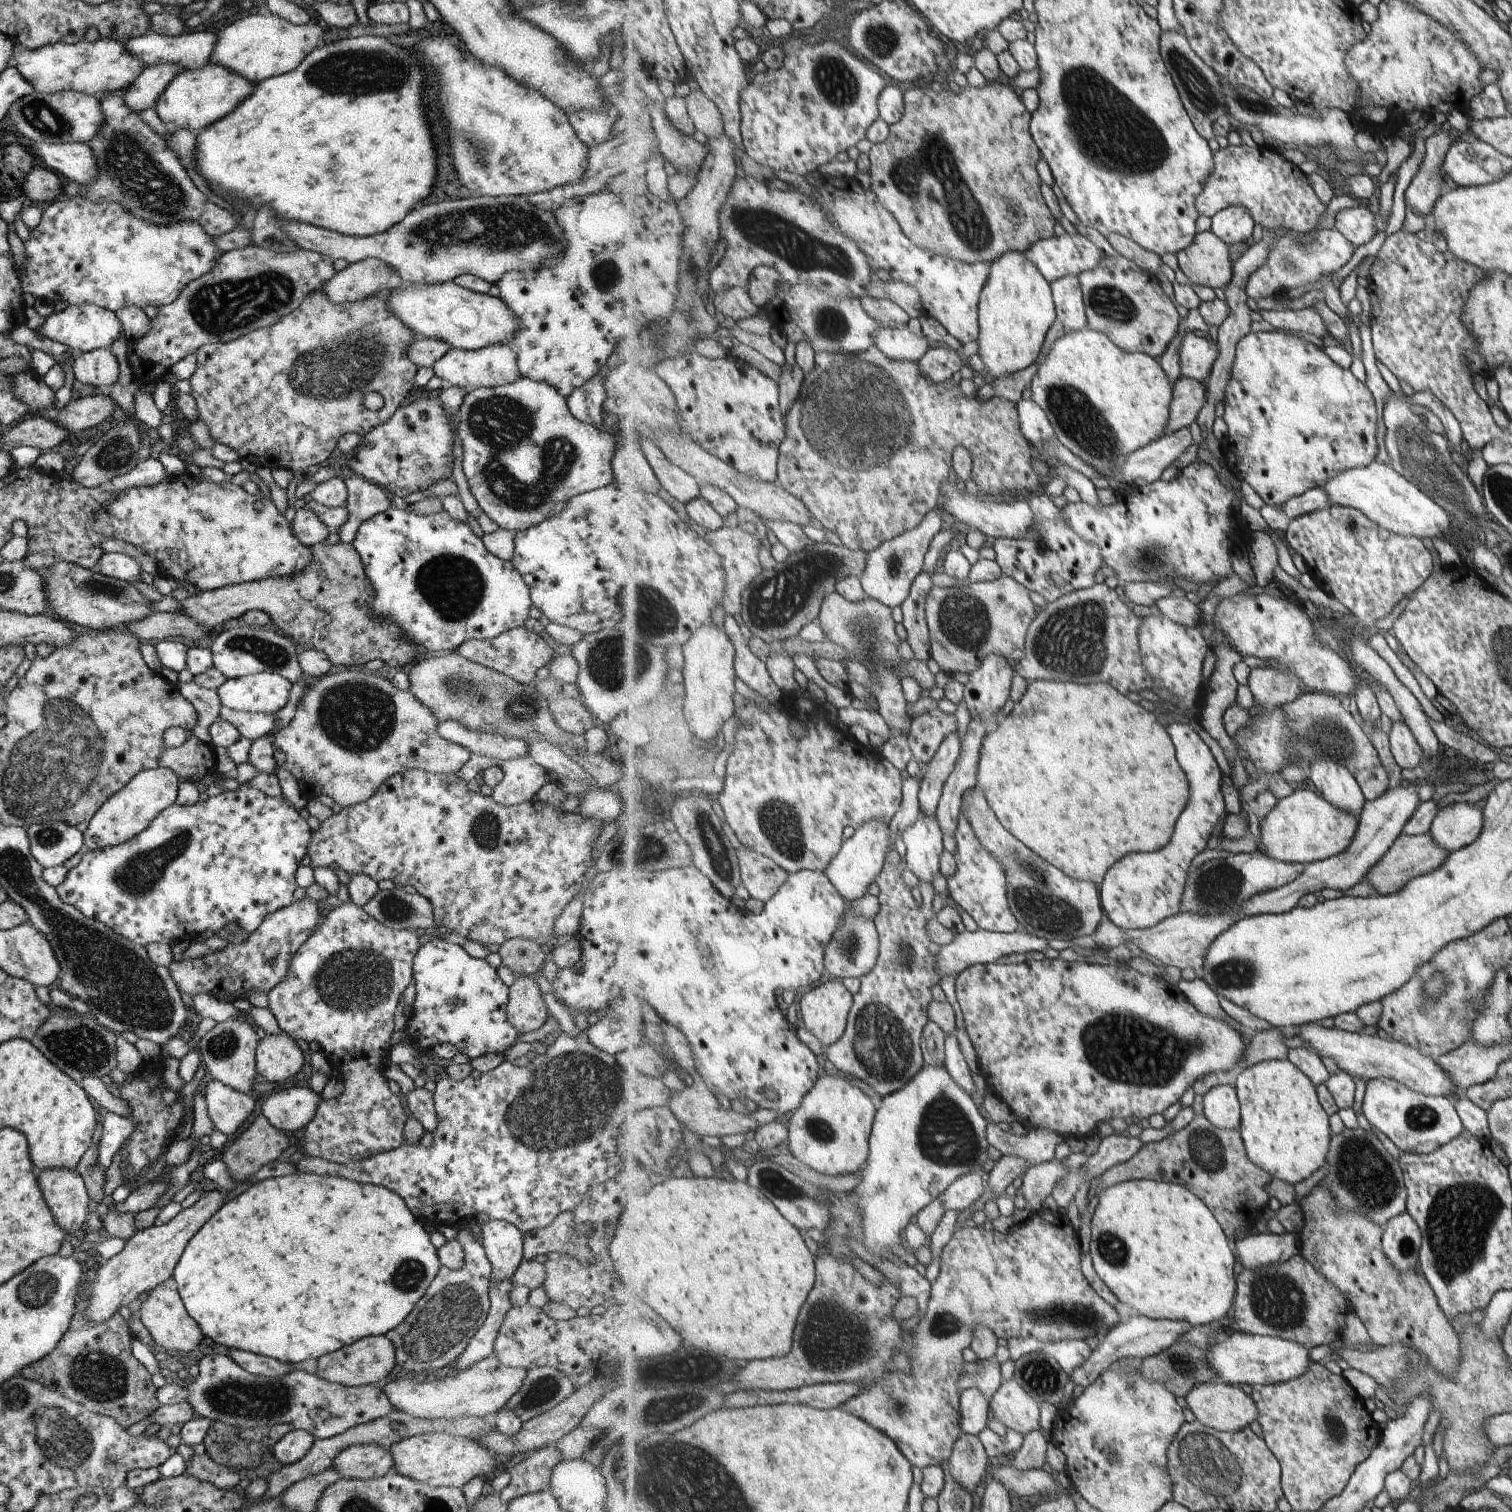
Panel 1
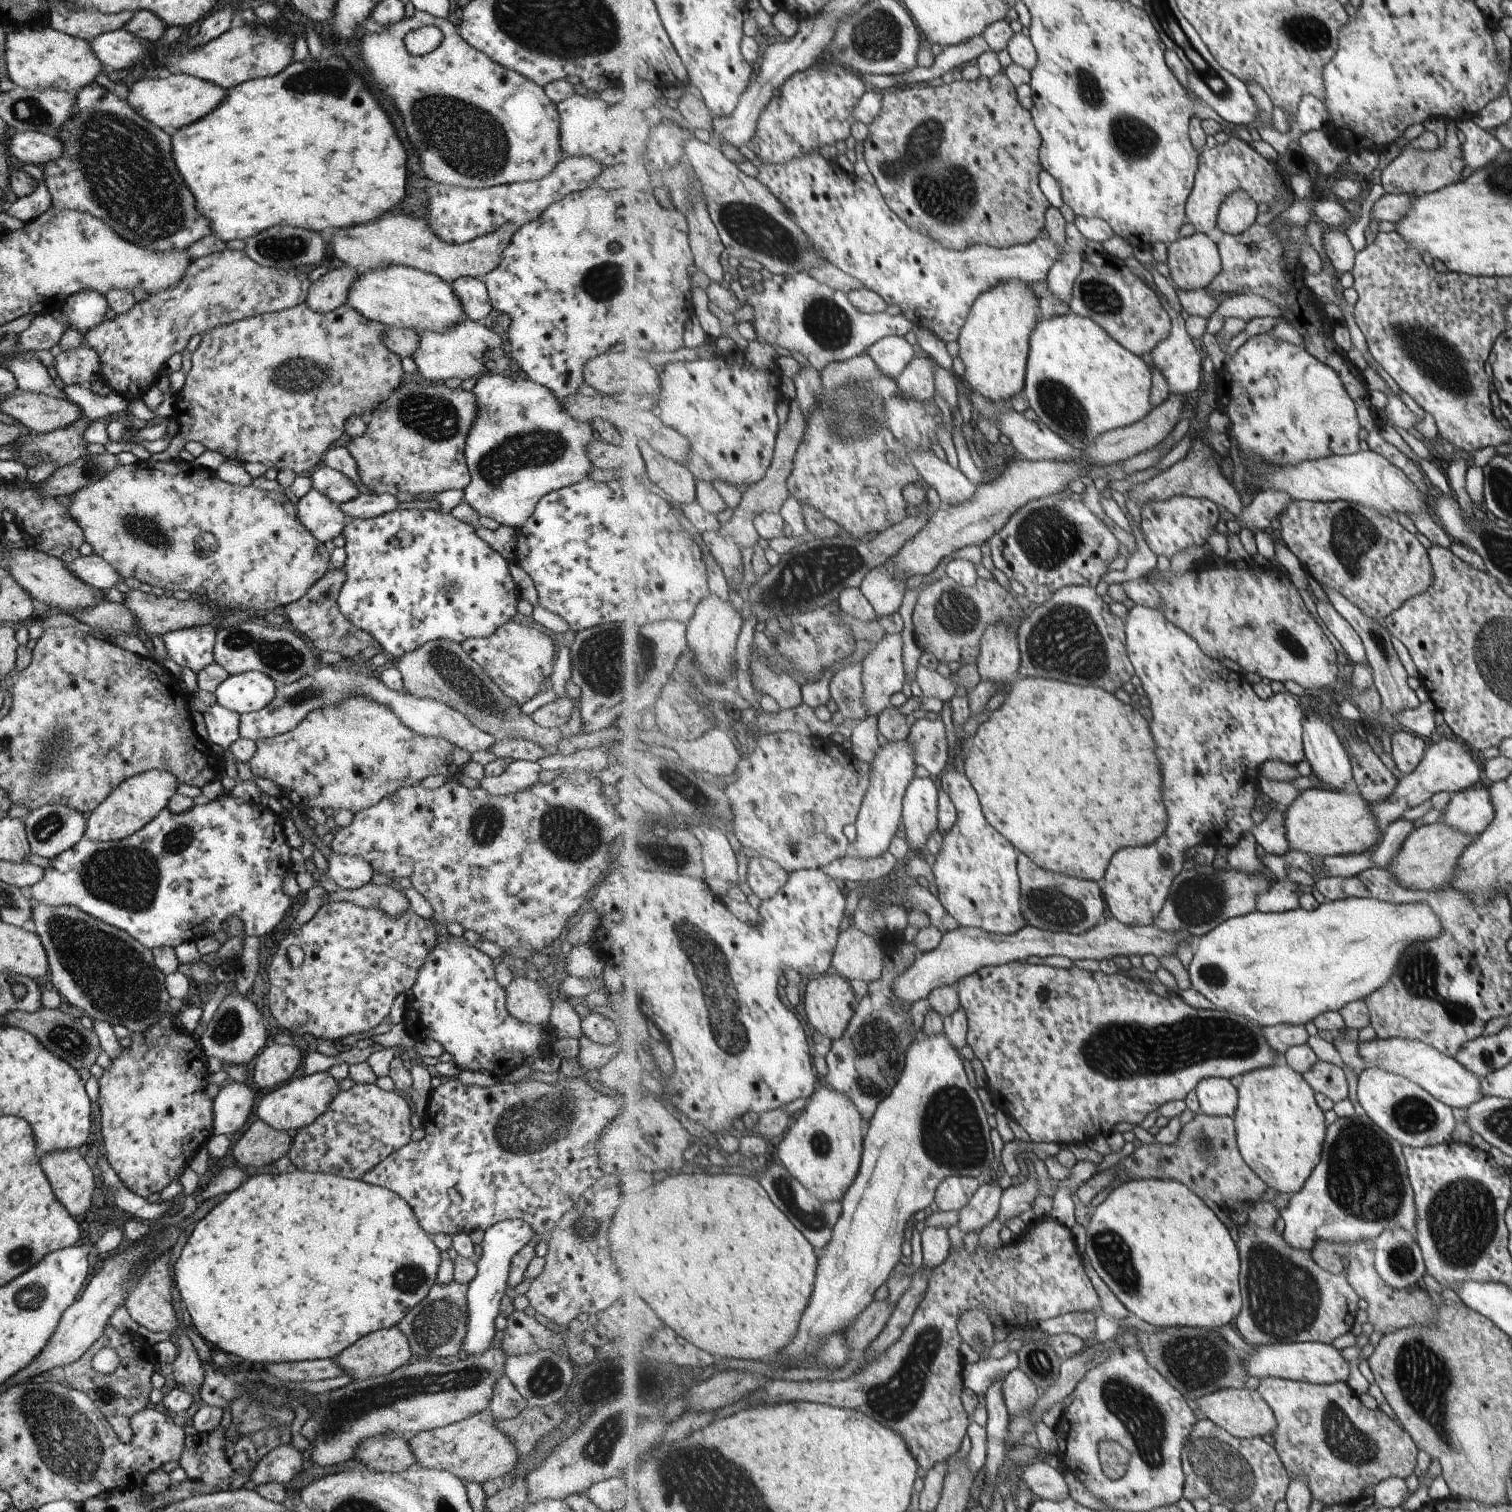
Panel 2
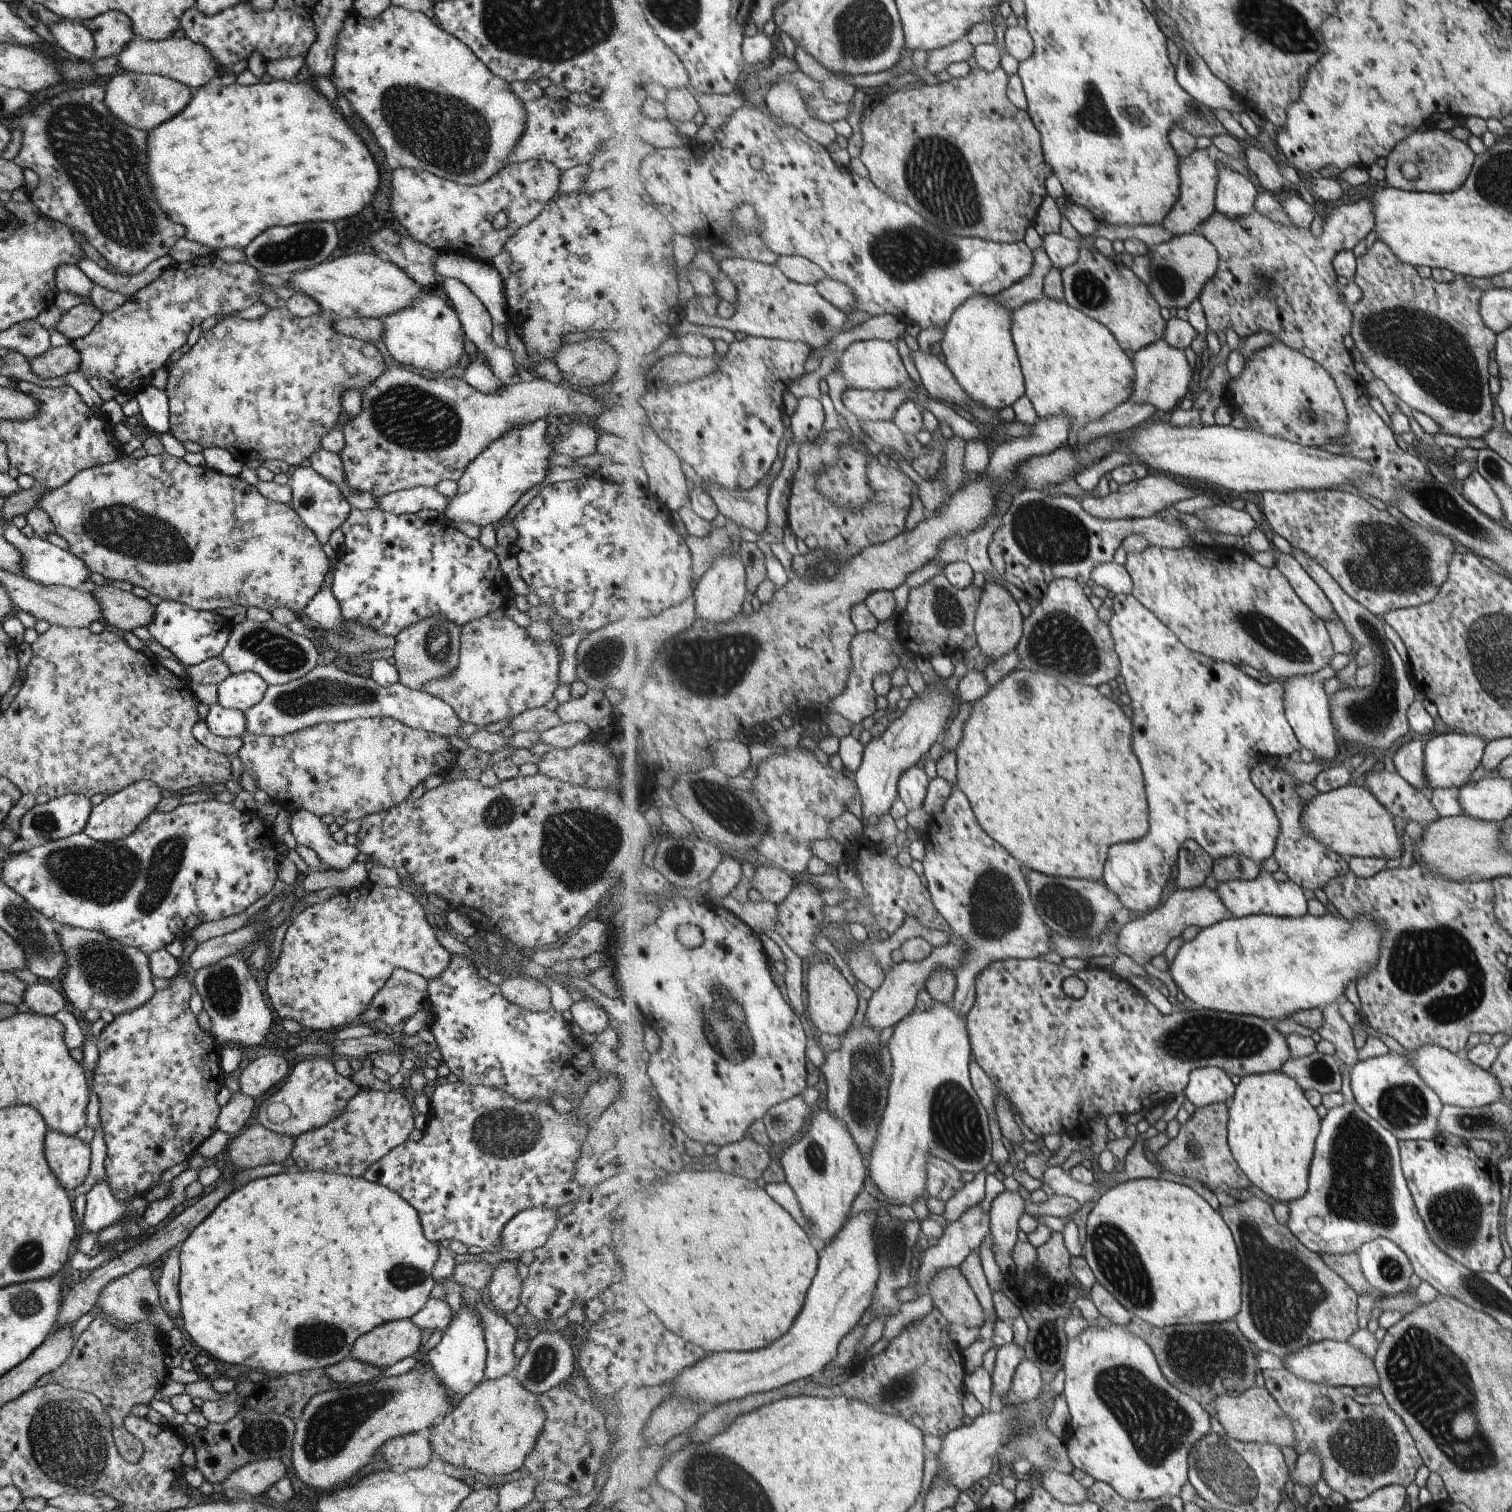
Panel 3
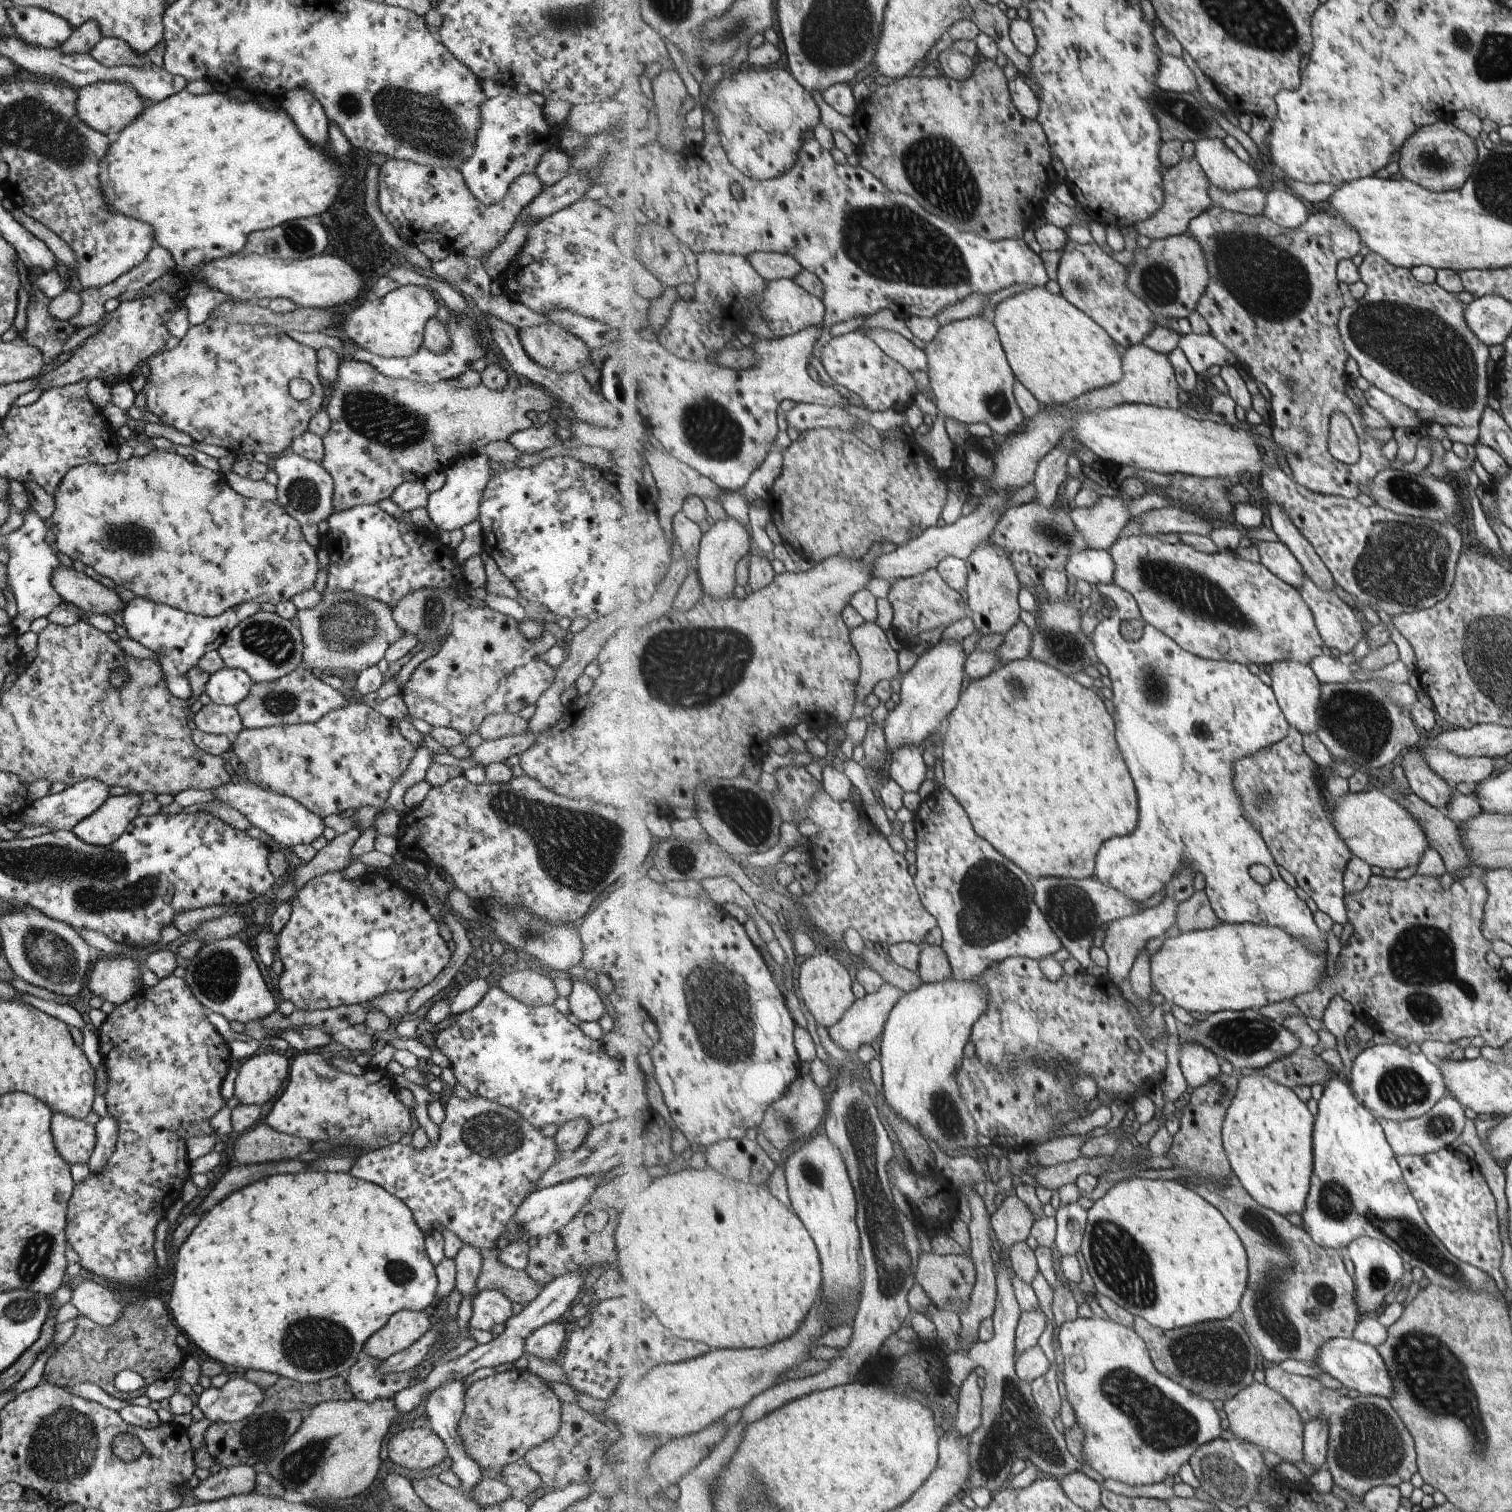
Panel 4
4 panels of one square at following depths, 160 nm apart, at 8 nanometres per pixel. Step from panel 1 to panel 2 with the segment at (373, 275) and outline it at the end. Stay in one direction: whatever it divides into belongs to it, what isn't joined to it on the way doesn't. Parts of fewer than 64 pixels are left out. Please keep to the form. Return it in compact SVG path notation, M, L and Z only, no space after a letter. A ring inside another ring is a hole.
M335 264L309 285L304 300L306 307L318 313L335 310L346 302L349 289L358 274L359 272L349 265Z

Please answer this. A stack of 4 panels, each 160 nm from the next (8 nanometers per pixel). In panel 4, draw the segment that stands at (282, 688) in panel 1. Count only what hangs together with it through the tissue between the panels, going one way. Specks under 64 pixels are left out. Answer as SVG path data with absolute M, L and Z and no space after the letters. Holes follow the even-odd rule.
M243 669L221 670L209 675L204 693L216 705L233 705L241 702L253 684L252 678Z

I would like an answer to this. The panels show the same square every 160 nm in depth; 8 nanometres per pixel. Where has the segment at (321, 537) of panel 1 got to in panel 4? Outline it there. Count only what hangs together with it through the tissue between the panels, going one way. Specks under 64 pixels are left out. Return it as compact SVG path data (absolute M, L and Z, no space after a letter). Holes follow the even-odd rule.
M290 448L272 458L269 466L278 478L277 504L298 522L305 542L308 542L314 549L319 548L321 535L317 531L317 523L321 520L325 521L335 513L332 505L333 483L329 473L319 463L295 454Z

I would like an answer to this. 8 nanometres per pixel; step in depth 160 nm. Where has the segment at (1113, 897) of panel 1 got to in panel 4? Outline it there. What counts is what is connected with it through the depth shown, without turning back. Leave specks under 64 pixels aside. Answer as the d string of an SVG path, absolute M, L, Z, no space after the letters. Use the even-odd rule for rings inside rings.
M1111 583L1100 584L1095 586L1103 594L1109 596L1112 602L1111 616L1105 618L1096 625L1092 638L1096 646L1097 654L1099 655L1100 662L1108 669L1109 679L1111 680L1111 690L1113 692L1112 702L1115 702L1115 722L1117 722L1117 740L1119 740L1119 746L1121 746L1121 752L1125 754L1127 762L1129 762L1129 770L1137 782L1138 797L1140 798L1140 821L1138 822L1135 832L1130 835L1122 837L1115 837L1108 840L1102 847L1101 852L1098 854L1099 858L1096 860L1096 874L1095 876L1101 879L1107 886L1120 890L1124 895L1127 895L1130 899L1139 902L1149 902L1149 900L1159 893L1163 893L1163 890L1169 880L1179 872L1182 867L1183 861L1189 861L1192 867L1205 876L1206 891L1209 895L1212 907L1215 914L1218 916L1221 922L1237 923L1257 923L1273 925L1276 927L1284 928L1292 935L1303 939L1305 944L1311 951L1315 951L1317 954L1326 953L1327 950L1327 936L1324 931L1320 929L1320 926L1316 923L1314 918L1314 912L1311 912L1311 908L1307 906L1307 902L1304 902L1297 896L1297 892L1281 878L1279 874L1279 868L1277 868L1278 862L1273 856L1272 850L1268 847L1268 843L1264 839L1262 830L1250 819L1250 816L1246 813L1242 796L1237 792L1234 785L1234 778L1236 777L1236 770L1234 769L1234 762L1242 757L1252 756L1262 748L1274 745L1284 738L1290 731L1290 722L1285 716L1284 710L1280 707L1280 703L1276 697L1276 691L1273 687L1267 686L1258 675L1253 674L1247 665L1241 663L1232 663L1229 661L1216 661L1215 659L1204 659L1191 654L1188 650L1185 650L1177 641L1174 641L1164 631L1159 630L1156 626L1148 623L1142 614L1140 609L1140 603L1136 601L1136 598L1128 590L1121 588L1117 584ZM1253 864L1264 864L1271 872L1271 879L1266 885L1260 885L1259 882L1255 882L1249 874L1249 868Z

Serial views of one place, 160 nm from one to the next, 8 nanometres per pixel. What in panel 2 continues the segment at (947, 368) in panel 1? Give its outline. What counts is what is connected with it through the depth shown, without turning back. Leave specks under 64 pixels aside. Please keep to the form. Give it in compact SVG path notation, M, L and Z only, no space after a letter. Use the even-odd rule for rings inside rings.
M920 352L905 372L895 380L898 384L898 393L917 401L927 401L935 396L935 374L937 363L929 355Z

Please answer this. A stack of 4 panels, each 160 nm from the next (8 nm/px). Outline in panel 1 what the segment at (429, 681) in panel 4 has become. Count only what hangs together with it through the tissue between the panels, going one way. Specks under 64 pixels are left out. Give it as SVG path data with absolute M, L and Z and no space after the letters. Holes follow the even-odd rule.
M523 627L509 629L487 640L466 640L455 650L462 657L474 663L481 663L498 673L510 676L520 683L528 683L544 672L547 664L553 659L551 648L539 635Z

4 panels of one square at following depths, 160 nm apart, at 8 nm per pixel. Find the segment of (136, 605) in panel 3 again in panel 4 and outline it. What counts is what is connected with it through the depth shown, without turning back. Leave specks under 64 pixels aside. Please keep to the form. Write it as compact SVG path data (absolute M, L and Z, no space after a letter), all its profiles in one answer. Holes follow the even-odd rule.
M60 564L51 577L51 586L65 602L74 604L89 614L117 614L126 605L113 589L106 588L85 573Z

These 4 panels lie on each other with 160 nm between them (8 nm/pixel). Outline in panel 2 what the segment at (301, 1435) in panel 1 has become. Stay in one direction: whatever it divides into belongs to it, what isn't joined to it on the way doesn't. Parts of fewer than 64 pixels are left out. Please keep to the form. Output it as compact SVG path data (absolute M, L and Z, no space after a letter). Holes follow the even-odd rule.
M291 1442L276 1446L259 1459L250 1472L250 1480L256 1485L266 1482L285 1483L301 1469L304 1450L296 1449Z

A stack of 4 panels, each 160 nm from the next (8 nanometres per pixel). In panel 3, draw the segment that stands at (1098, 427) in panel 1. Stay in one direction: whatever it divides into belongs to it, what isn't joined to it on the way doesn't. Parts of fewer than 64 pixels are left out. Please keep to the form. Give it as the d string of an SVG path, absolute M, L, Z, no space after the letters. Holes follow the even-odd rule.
M1045 296L1037 301L1028 302L1025 306L1014 310L1012 312L1012 317L1014 320L1012 335L1018 348L1022 370L1024 371L1024 377L1026 378L1026 395L1031 399L1031 402L1034 404L1037 414L1041 419L1065 415L1070 420L1071 444L1077 446L1080 438L1079 433L1090 422L1107 416L1118 406L1131 400L1134 393L1135 376L1137 376L1137 374L1135 374L1135 366L1133 366L1132 357L1124 347L1120 345L1120 342L1115 338L1112 331L1109 330L1109 327L1105 326L1105 323L1099 322L1098 320L1091 318L1088 314L1082 313L1081 310L1073 308L1066 300L1063 302L1057 302L1056 300L1051 300Z

